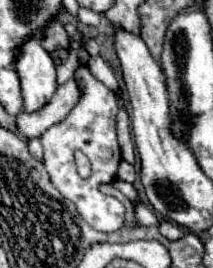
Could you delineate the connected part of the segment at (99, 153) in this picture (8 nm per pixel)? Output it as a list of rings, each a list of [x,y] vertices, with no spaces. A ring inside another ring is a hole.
[[[86,65],[78,67],[74,77],[80,83],[82,97],[76,103],[76,107],[66,115],[64,121],[56,123],[54,127],[42,133],[40,141],[44,147],[44,165],[52,177],[54,187],[76,205],[78,213],[92,229],[102,233],[114,233],[124,225],[124,205],[118,199],[104,195],[98,187],[100,183],[110,183],[116,179],[118,163],[122,161],[122,153],[116,141],[116,113],[118,113],[116,95],[104,83],[100,83],[88,71]],[[74,151],[82,151],[90,159],[92,175],[88,179],[82,179],[76,173]]]

